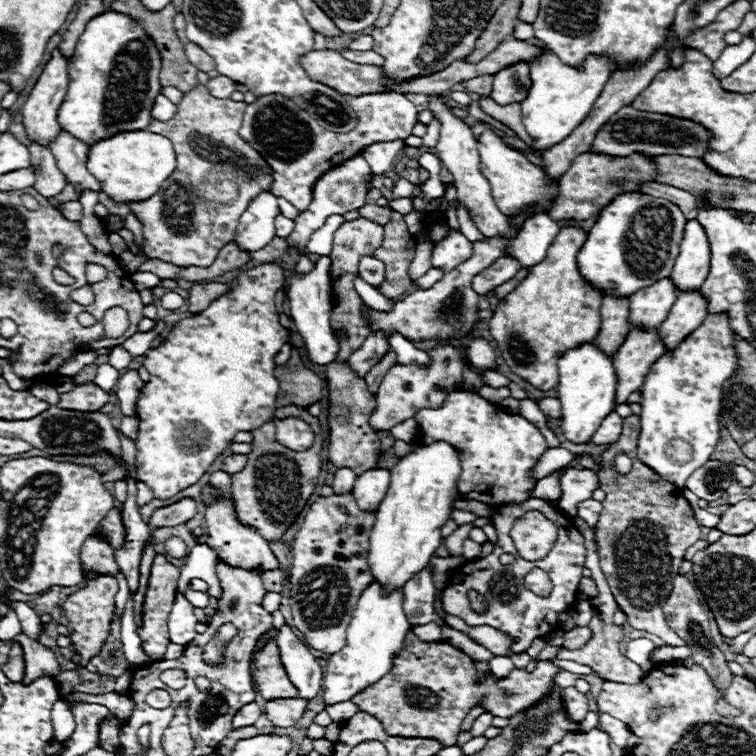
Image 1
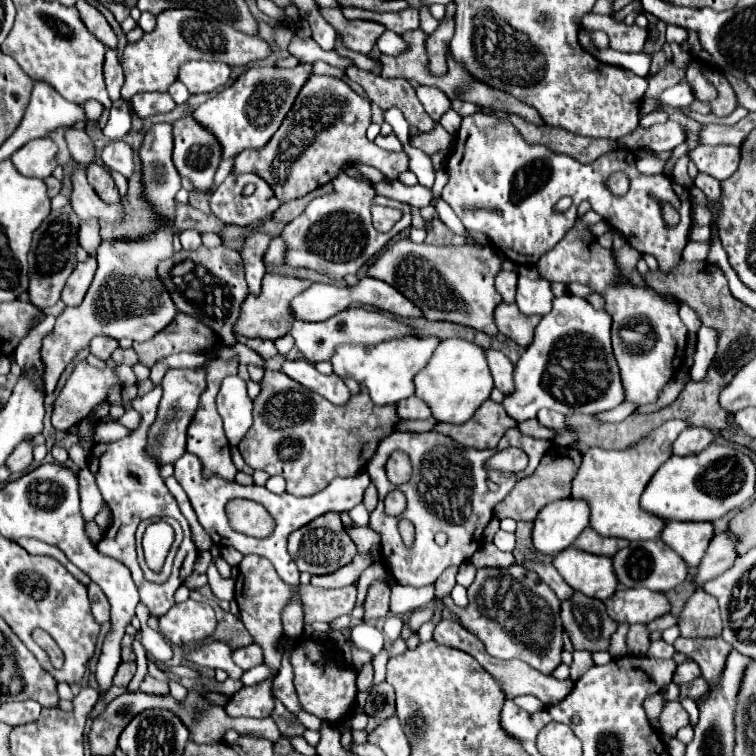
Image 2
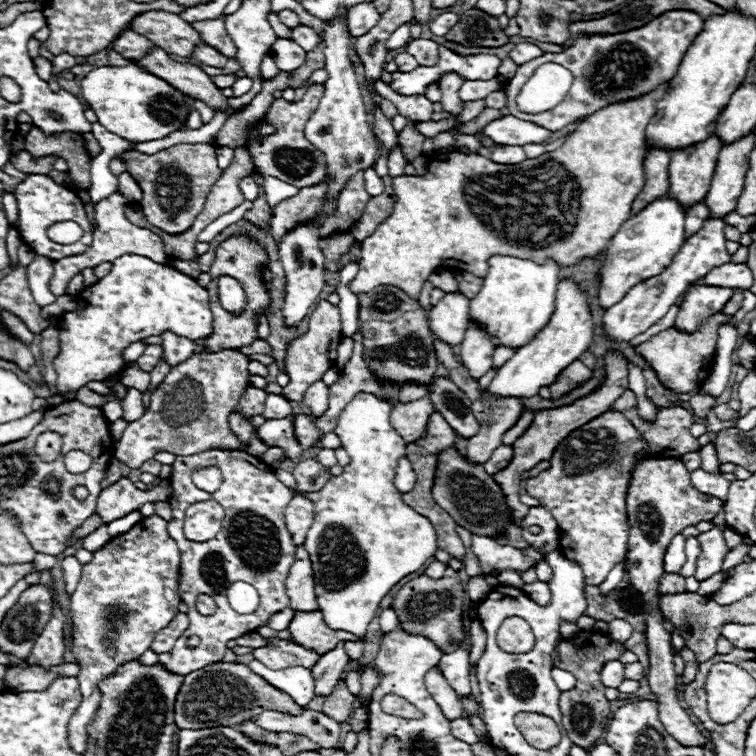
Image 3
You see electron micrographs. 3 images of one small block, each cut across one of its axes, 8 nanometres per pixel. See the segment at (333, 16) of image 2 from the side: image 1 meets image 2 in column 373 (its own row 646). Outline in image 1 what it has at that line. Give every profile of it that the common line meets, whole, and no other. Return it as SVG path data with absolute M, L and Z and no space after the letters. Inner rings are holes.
M18 634L16 642L22 646L24 658L26 658L24 682L32 682L40 676L56 676L62 670L54 652L50 648L46 648L44 644L28 638L26 634Z

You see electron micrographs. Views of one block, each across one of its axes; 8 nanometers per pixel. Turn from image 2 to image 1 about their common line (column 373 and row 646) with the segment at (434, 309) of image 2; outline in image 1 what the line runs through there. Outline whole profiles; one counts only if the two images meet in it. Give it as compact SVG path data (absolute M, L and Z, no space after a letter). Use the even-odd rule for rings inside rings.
M270 640L256 656L252 664L252 678L256 684L256 690L262 694L264 700L274 698L296 698L298 690L288 680L286 670L280 662L278 646L274 640Z

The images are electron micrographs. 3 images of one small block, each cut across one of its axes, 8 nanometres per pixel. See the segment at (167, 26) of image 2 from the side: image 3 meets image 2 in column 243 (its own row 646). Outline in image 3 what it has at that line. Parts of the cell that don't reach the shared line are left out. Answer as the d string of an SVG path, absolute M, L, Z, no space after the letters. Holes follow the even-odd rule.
M54 602L52 604L52 618L48 620L48 624L44 626L42 634L36 638L36 644L32 646L30 656L26 658L28 666L42 666L42 668L50 668L50 666L58 666L62 664L62 656L66 650L66 640L64 640L64 626L66 626L66 618L62 608Z

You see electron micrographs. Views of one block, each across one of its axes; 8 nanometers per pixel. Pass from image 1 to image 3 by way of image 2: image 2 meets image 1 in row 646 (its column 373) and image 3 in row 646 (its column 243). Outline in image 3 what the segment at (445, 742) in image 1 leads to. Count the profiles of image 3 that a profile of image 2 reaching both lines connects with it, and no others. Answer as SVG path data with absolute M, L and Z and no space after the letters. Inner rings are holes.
M448 568L444 578L440 580L432 580L422 574L420 578L404 584L394 598L394 608L396 608L398 620L402 622L402 626L408 632L430 638L446 654L446 652L452 652L458 646L458 642L462 640L464 596L466 592L462 588L462 580L458 578L458 572Z

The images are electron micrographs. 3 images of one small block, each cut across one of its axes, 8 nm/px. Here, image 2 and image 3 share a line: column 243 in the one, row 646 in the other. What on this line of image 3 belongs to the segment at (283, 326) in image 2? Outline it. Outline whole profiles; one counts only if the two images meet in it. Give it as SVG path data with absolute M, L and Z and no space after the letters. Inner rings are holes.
M320 610L296 612L288 630L292 638L296 638L296 642L300 642L302 646L312 646L312 650L320 650L320 654L336 648L338 642L360 642L360 638L352 632L332 630L324 622Z

